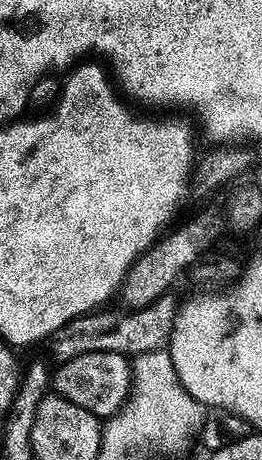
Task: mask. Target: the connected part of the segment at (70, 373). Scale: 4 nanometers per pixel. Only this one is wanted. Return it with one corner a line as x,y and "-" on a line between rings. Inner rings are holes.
93,351
62,362
53,373
53,389
60,397
85,407
94,417
110,419
126,404
133,386
133,365
124,354

